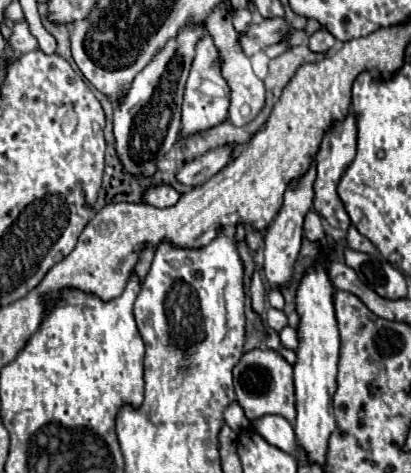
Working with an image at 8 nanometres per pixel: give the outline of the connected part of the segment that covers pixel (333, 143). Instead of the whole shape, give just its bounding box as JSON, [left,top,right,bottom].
[314,112,356,230]

